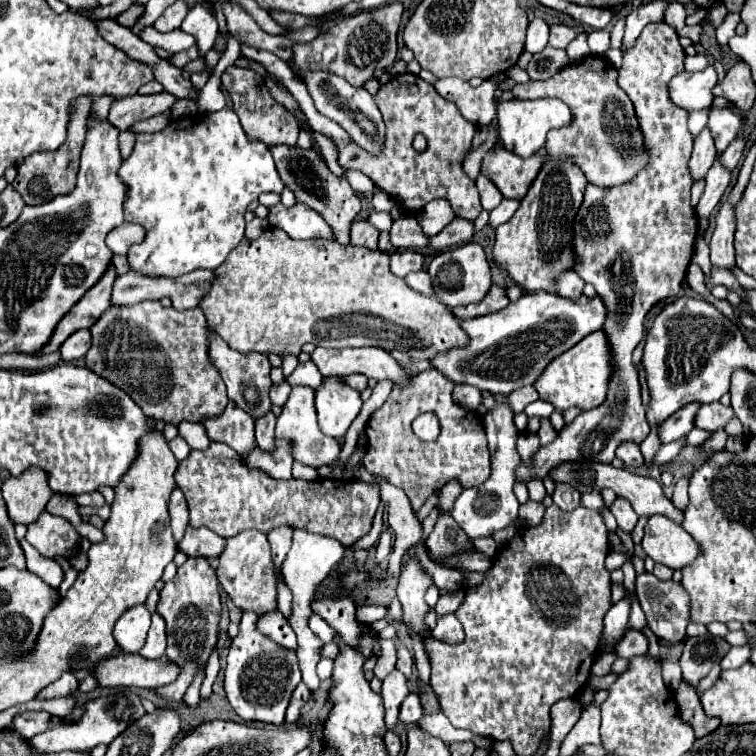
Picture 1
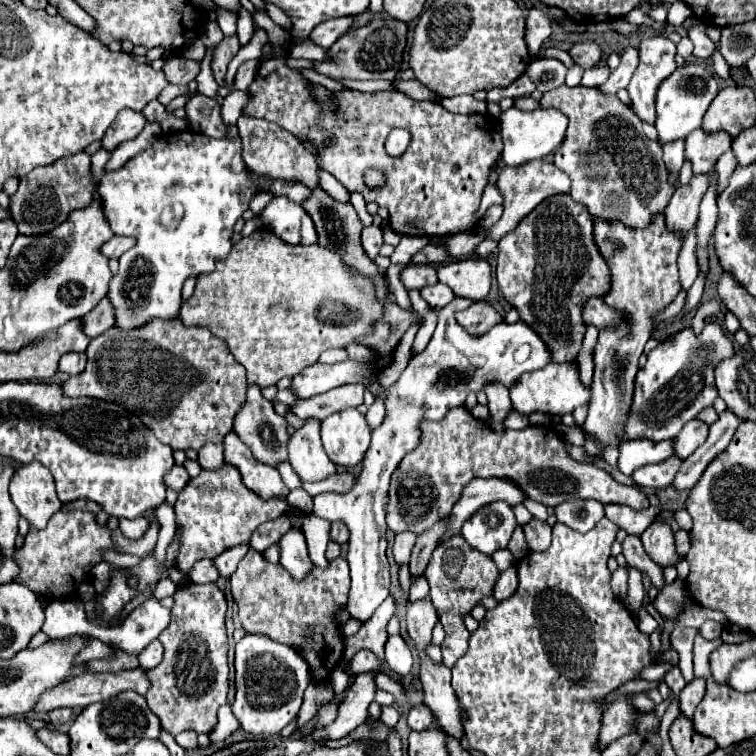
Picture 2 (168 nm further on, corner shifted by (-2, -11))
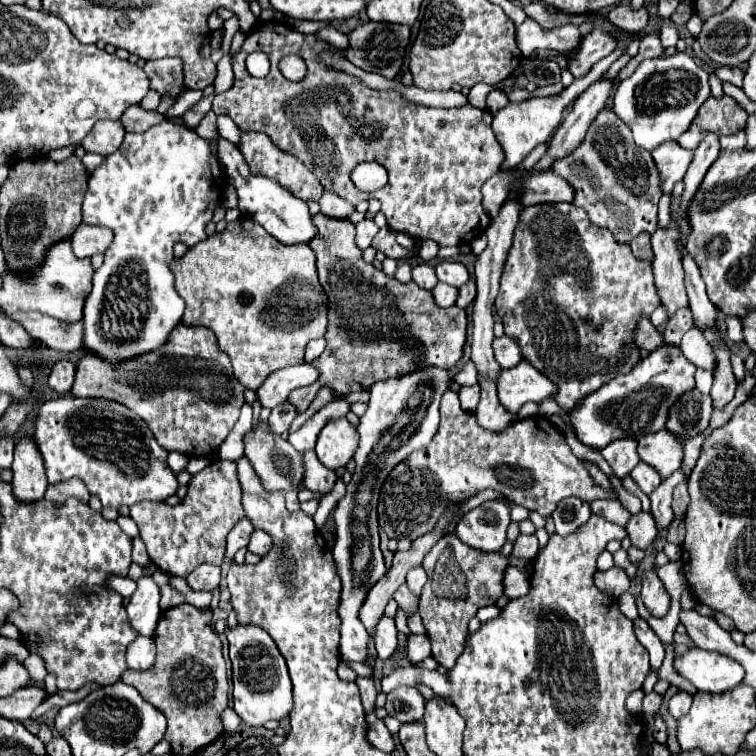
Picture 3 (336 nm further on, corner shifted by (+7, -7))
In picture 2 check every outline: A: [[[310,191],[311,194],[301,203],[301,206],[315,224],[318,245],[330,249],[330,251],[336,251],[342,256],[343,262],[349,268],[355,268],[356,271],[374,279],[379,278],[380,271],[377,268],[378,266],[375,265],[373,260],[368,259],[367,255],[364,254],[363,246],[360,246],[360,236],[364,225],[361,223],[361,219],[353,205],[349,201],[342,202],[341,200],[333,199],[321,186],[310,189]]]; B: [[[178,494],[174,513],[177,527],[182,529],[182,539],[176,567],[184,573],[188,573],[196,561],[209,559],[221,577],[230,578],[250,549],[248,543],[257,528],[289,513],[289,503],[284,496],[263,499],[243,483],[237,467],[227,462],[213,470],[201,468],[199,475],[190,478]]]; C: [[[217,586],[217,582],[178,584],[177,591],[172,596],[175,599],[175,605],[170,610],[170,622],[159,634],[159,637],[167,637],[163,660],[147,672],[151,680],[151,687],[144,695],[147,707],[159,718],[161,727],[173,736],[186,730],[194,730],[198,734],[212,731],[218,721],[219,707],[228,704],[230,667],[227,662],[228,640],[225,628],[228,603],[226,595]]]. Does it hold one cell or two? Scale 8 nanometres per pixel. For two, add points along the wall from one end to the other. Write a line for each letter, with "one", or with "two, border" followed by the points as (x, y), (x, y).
A: one
B: two, border (247, 544), (227, 548), (211, 559)
C: one

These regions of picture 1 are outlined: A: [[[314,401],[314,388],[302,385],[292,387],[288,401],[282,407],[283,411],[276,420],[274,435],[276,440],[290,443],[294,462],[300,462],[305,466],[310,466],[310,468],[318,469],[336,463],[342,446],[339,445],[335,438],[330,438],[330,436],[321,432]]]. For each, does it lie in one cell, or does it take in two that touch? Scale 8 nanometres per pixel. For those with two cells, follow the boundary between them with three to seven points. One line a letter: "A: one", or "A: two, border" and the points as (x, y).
A: one

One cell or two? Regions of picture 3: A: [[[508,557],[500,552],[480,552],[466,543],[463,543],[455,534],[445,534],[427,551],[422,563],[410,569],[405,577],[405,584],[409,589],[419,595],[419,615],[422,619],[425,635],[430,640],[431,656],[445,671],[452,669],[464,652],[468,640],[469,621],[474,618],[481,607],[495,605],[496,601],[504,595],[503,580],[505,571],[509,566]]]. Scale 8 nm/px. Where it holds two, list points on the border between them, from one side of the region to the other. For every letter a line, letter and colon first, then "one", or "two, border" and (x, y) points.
A: two, border (421, 564), (426, 573), (426, 579), (419, 596)

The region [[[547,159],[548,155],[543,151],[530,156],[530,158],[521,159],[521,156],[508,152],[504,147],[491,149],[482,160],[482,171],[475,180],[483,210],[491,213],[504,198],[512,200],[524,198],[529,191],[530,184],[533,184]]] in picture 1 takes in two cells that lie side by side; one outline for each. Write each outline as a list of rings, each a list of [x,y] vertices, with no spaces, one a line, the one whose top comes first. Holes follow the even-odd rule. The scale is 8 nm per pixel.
[[[501,147],[501,149],[491,149],[485,155],[484,160],[482,160],[482,172],[497,186],[504,198],[521,200],[526,196],[530,184],[533,184],[547,159],[548,155],[543,151],[530,156],[530,158],[521,159],[521,156],[508,152],[504,147]]]
[[[479,172],[477,180],[475,180],[483,210],[492,212],[504,200],[501,191],[493,184],[484,172]]]

